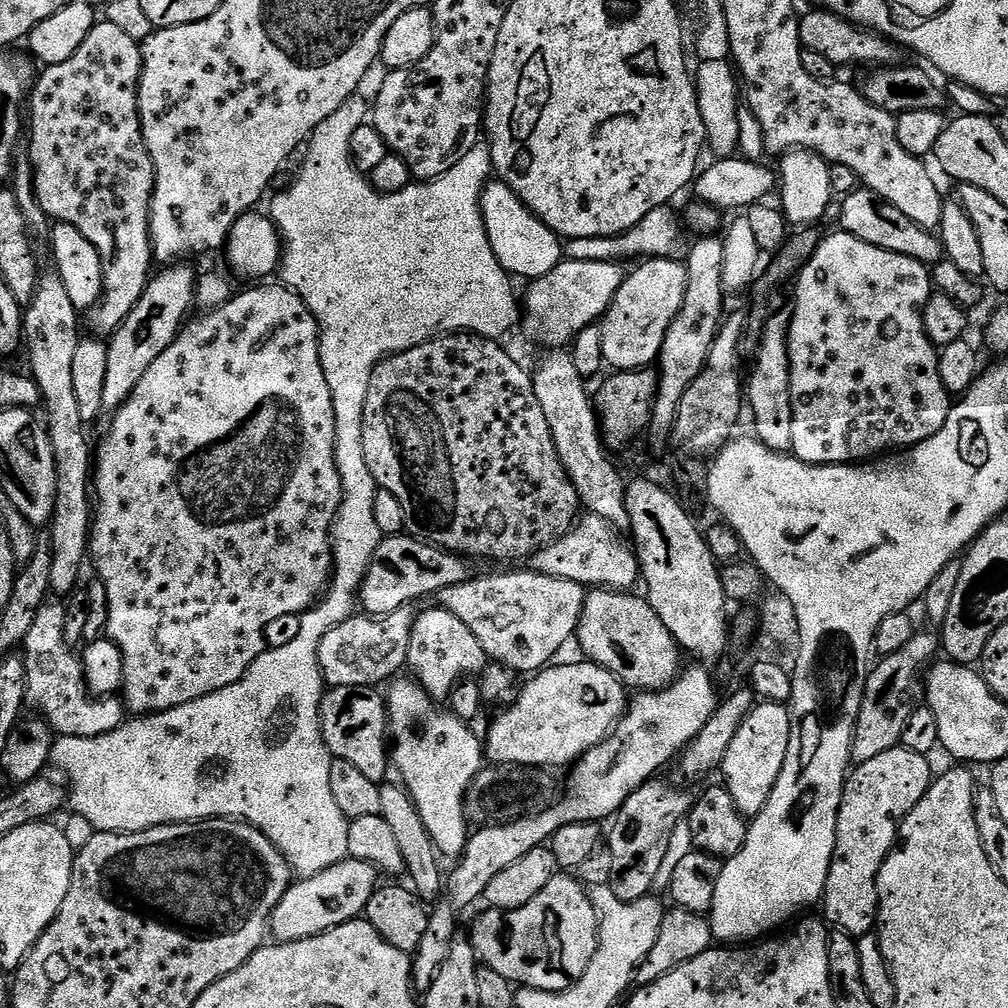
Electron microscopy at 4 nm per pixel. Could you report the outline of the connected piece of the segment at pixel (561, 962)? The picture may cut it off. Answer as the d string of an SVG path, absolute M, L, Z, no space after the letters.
M575 875L553 876L540 893L518 910L484 910L473 922L470 933L477 961L506 978L512 986L561 992L578 982L596 953L600 919L596 917L585 885L580 885L572 876Z

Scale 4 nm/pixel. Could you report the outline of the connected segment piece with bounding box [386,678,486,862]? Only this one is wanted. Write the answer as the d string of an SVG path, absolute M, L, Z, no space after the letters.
M393 679L386 691L390 760L395 771L400 771L399 779L412 795L418 814L422 814L437 852L445 861L455 862L466 850L470 835L464 798L480 769L485 767L486 748L465 721L433 700L415 679L400 679Z

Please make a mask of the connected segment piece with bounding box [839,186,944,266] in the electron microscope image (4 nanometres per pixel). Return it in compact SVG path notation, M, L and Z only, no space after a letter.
M857 187L855 192L843 197L840 208L839 227L849 232L854 238L862 242L870 242L870 246L878 246L882 250L890 250L894 254L902 254L906 258L914 258L926 265L937 264L944 256L944 248L940 244L940 237L935 231L918 226L898 206L890 206L878 194L868 188Z

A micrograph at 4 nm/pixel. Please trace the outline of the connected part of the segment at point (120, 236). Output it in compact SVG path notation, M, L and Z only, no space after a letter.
M97 22L90 30L90 34L86 34L86 42L82 42L82 46L78 46L78 50L74 50L74 54L70 58L66 58L66 62L49 64L43 69L44 73L41 76L39 73L35 77L30 93L32 133L28 136L26 159L32 165L33 186L38 198L38 206L42 206L49 221L74 226L74 230L78 230L78 234L82 234L82 238L86 238L86 242L90 242L90 246L94 246L94 250L98 250L98 258L104 275L104 294L102 303L91 309L86 320L87 327L88 324L92 327L91 335L96 338L104 338L116 332L118 326L122 326L122 322L126 322L126 318L130 318L130 310L134 310L134 306L138 306L138 298L142 298L150 279L150 273L154 268L152 235L150 234L150 206L152 205L152 195L156 189L156 175L154 174L154 162L150 158L150 154L146 150L146 142L142 138L140 111L138 110L138 86L142 74L140 45L141 41L128 37L118 26L107 22Z

